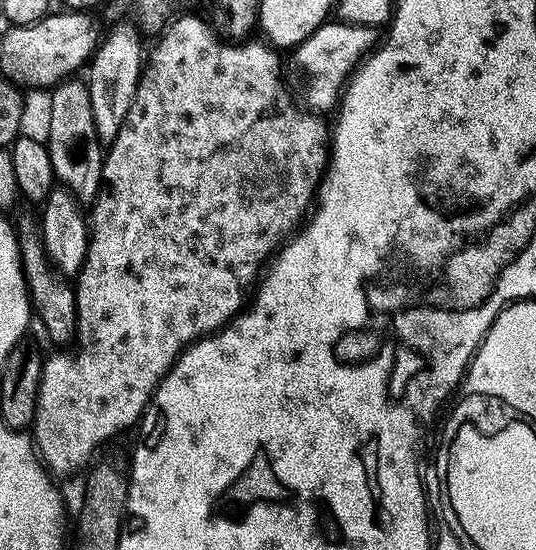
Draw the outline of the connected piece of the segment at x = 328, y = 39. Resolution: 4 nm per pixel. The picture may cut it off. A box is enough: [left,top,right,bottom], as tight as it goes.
[288,18,375,114]

